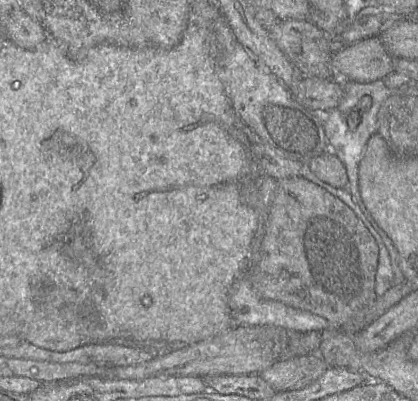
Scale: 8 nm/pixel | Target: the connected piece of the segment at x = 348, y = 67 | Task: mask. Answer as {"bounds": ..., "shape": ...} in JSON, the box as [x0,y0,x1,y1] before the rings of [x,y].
{"bounds":[332,36,395,83],"shape":[[[379,36],[358,41],[332,55],[338,79],[370,83],[395,72],[395,58],[385,49]]]}

